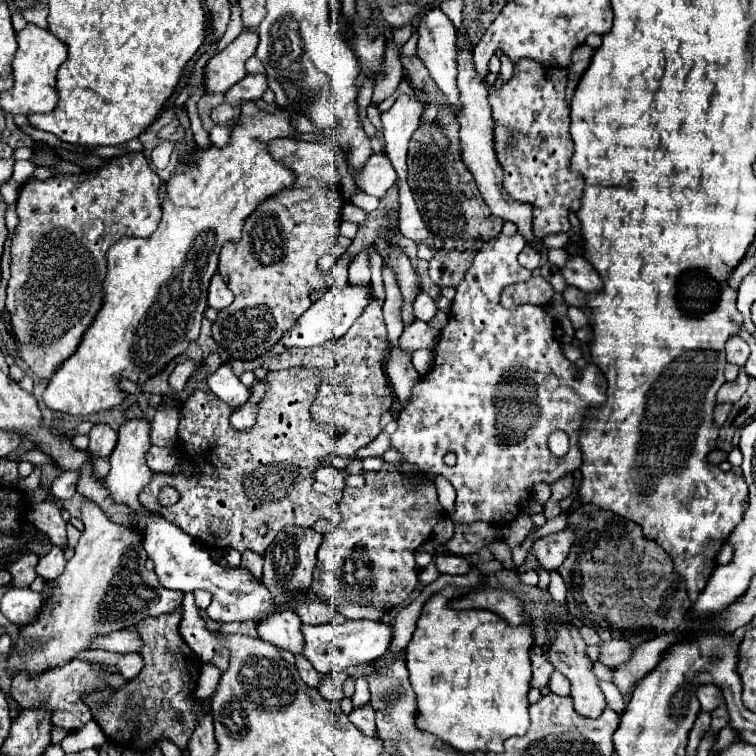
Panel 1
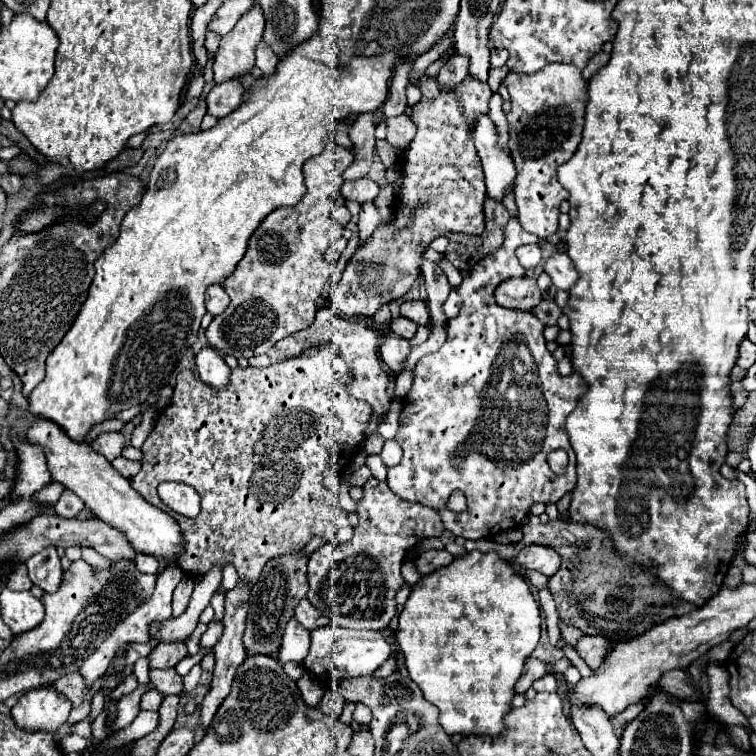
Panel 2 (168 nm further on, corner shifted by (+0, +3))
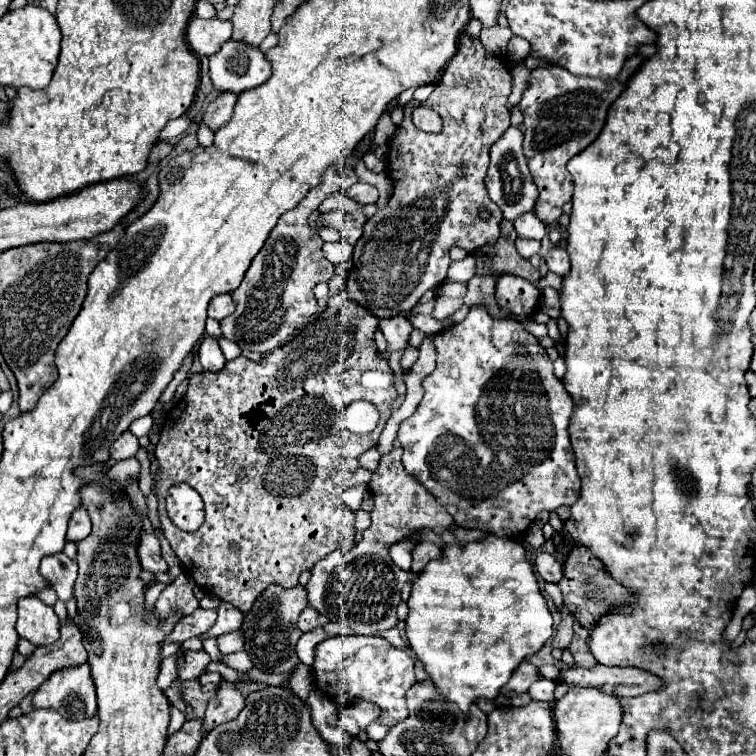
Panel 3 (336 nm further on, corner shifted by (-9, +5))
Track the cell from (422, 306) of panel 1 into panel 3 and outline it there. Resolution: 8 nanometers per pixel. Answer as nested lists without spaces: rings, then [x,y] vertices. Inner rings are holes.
[[[409,313],[407,319],[411,321],[411,325],[413,325],[415,329],[423,331],[425,335],[435,335],[435,333],[439,333],[439,331],[445,327],[443,321],[437,321],[437,319],[433,319],[433,317],[421,315],[421,313]]]

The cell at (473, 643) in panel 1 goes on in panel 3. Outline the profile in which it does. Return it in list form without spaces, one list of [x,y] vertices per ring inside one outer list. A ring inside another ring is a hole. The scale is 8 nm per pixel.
[[[487,535],[481,541],[465,545],[447,543],[443,547],[443,557],[439,561],[431,561],[423,573],[413,577],[407,607],[409,617],[405,621],[405,631],[409,647],[425,665],[435,687],[449,701],[457,703],[463,713],[467,713],[471,703],[479,697],[495,699],[517,665],[537,653],[553,635],[553,619],[547,609],[547,601],[539,591],[525,547],[511,537]]]

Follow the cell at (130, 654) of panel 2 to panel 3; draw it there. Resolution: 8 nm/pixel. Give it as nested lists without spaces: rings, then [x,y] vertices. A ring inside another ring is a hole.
[[[181,573],[171,585],[161,591],[155,603],[157,611],[161,615],[169,615],[173,611],[183,611],[183,615],[193,613],[199,607],[199,601],[193,595],[193,585],[195,583],[191,581],[191,577],[187,573]]]

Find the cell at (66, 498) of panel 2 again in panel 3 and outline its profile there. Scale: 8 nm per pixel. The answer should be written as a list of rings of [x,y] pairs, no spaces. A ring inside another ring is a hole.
[[[79,507],[79,509],[71,515],[69,531],[67,531],[67,541],[79,543],[79,541],[83,541],[89,533],[91,533],[91,519],[89,519],[89,515],[87,515],[87,509]]]

